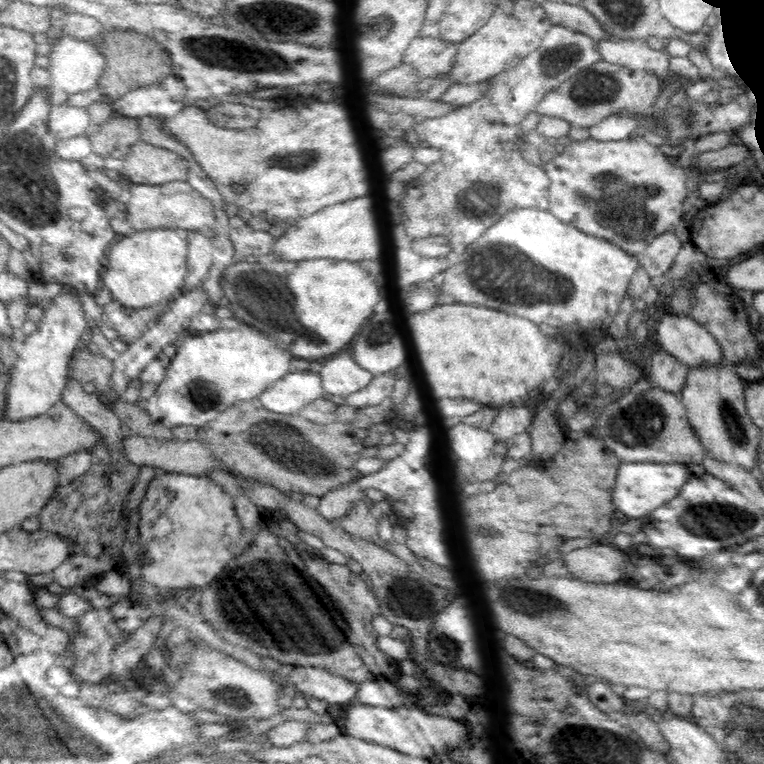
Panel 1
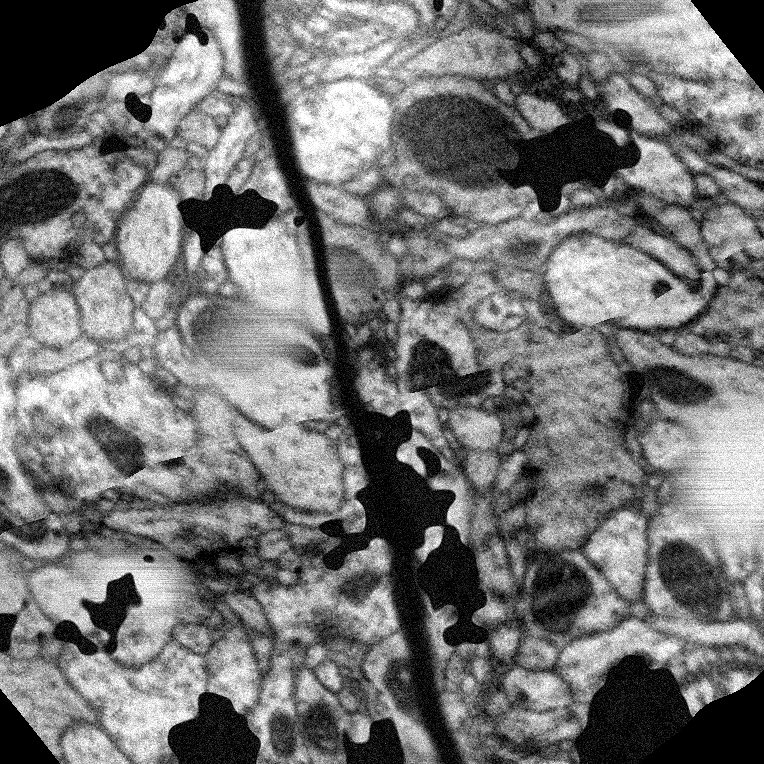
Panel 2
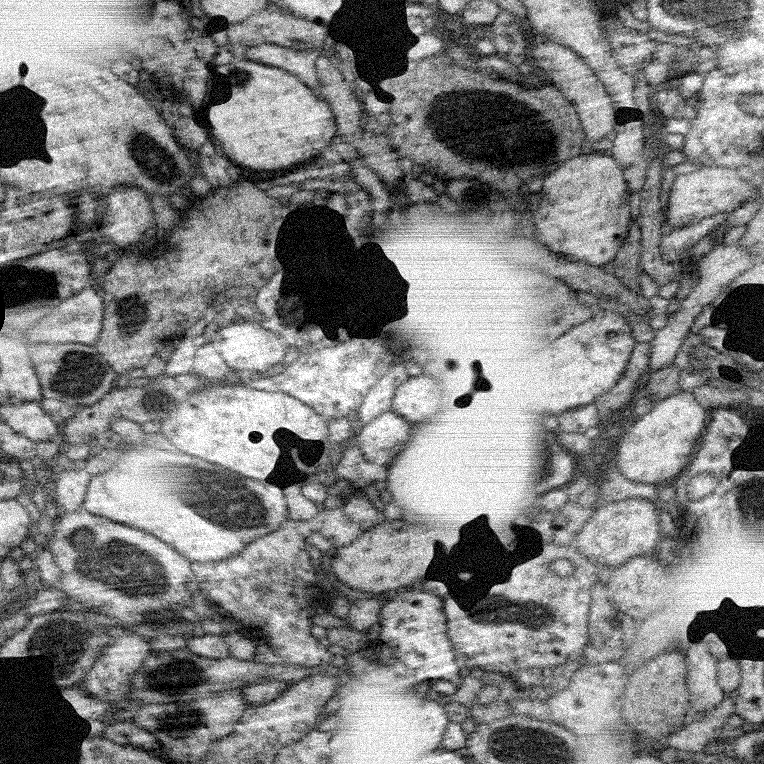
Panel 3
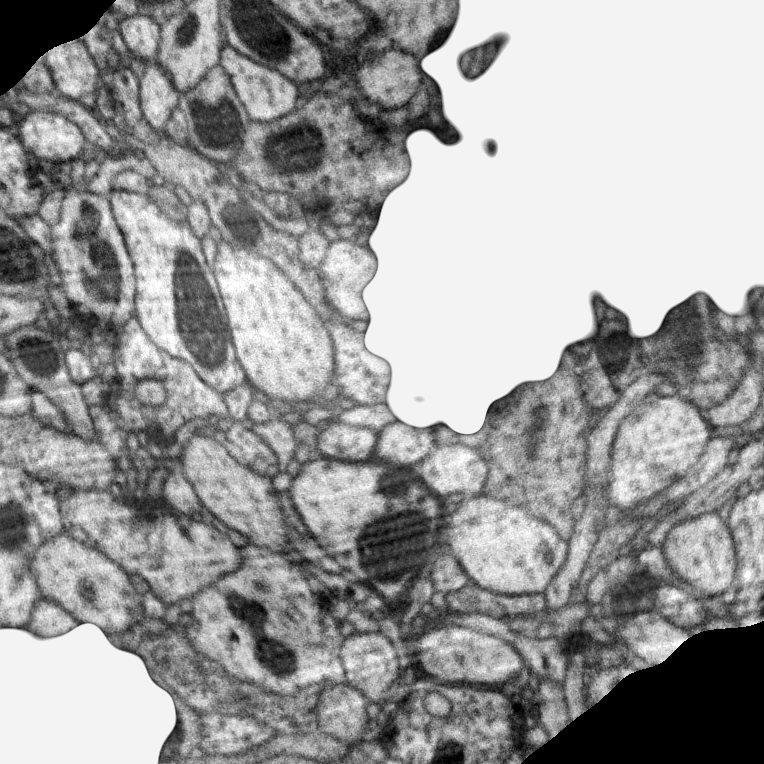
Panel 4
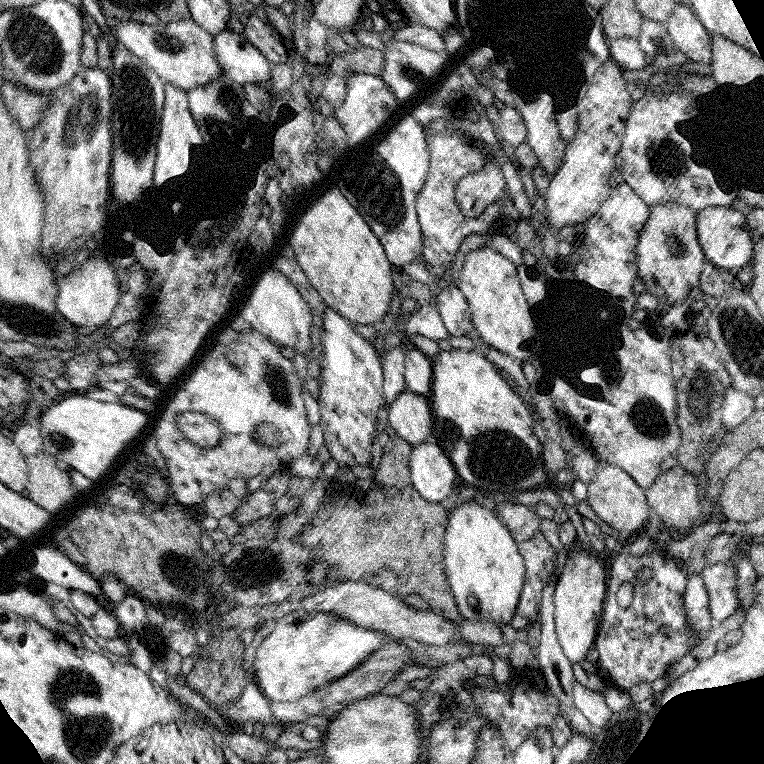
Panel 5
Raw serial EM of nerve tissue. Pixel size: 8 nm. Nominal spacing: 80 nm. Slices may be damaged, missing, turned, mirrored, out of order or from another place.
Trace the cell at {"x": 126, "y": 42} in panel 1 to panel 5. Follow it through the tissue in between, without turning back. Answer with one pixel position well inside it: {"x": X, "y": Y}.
{"x": 761, "y": 483}

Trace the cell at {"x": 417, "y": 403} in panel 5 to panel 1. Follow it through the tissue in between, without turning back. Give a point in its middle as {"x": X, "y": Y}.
{"x": 340, "y": 377}

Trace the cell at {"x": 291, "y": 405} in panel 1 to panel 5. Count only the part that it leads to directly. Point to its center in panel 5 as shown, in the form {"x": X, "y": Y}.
{"x": 432, "y": 475}

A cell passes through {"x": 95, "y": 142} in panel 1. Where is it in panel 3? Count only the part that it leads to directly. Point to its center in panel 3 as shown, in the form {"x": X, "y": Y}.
{"x": 653, "y": 635}

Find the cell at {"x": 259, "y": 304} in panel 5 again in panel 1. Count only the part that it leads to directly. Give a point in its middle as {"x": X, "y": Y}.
{"x": 468, "y": 443}

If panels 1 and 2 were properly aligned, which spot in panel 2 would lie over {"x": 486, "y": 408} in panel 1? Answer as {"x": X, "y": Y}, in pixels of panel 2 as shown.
{"x": 457, "y": 465}

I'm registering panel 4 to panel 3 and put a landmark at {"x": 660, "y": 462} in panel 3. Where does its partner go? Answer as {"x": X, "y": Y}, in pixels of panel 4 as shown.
{"x": 434, "y": 662}

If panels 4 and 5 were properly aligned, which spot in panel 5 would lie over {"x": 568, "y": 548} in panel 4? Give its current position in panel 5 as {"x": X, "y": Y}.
{"x": 461, "y": 617}

